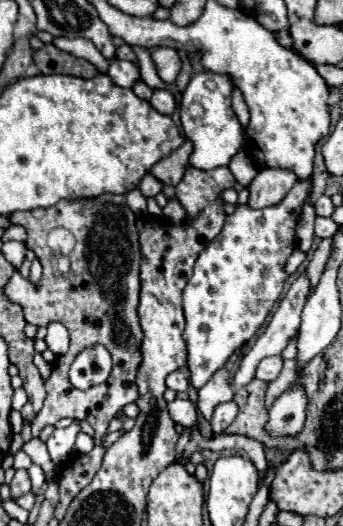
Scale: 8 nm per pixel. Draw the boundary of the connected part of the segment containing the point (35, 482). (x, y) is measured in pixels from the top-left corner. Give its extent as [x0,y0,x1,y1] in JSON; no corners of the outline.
[28,464,46,494]

